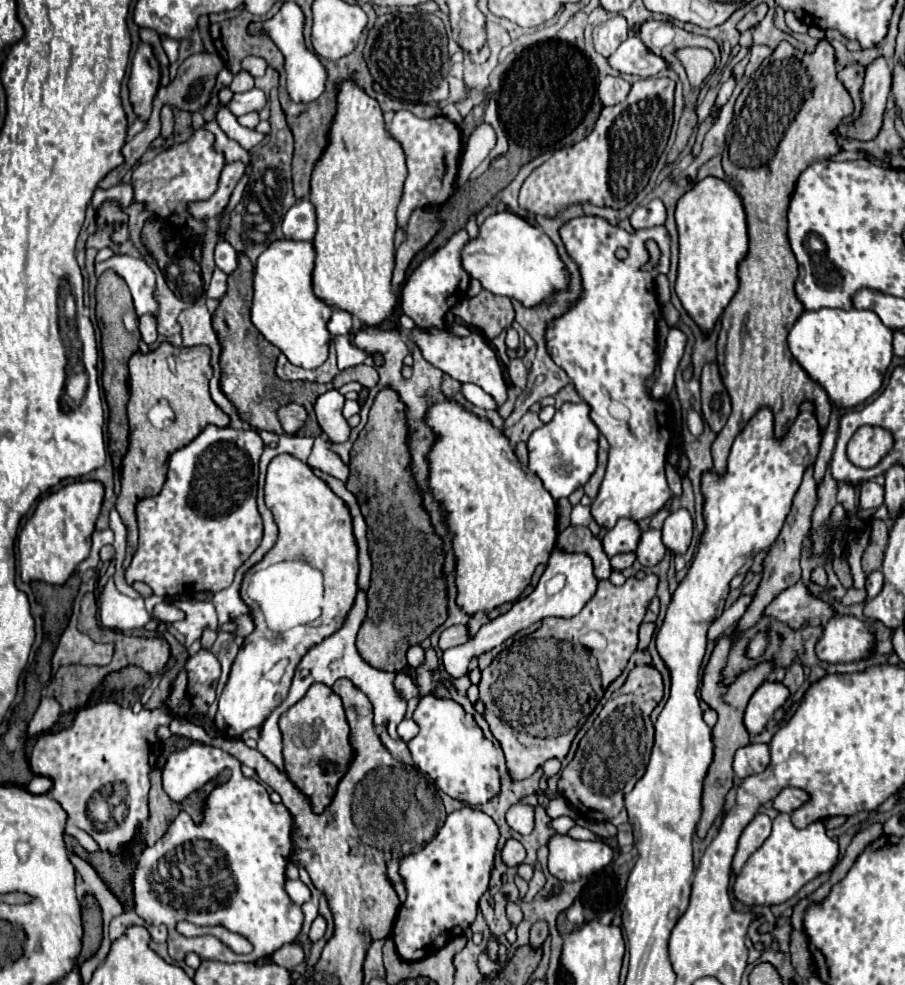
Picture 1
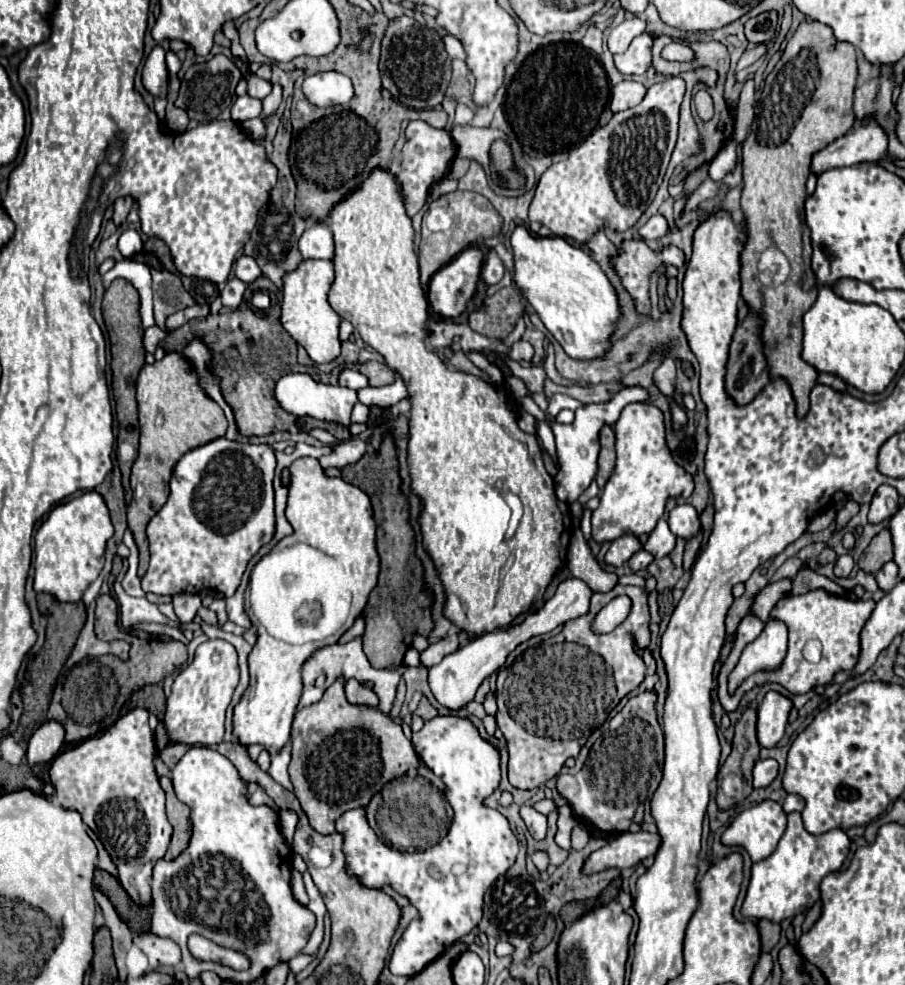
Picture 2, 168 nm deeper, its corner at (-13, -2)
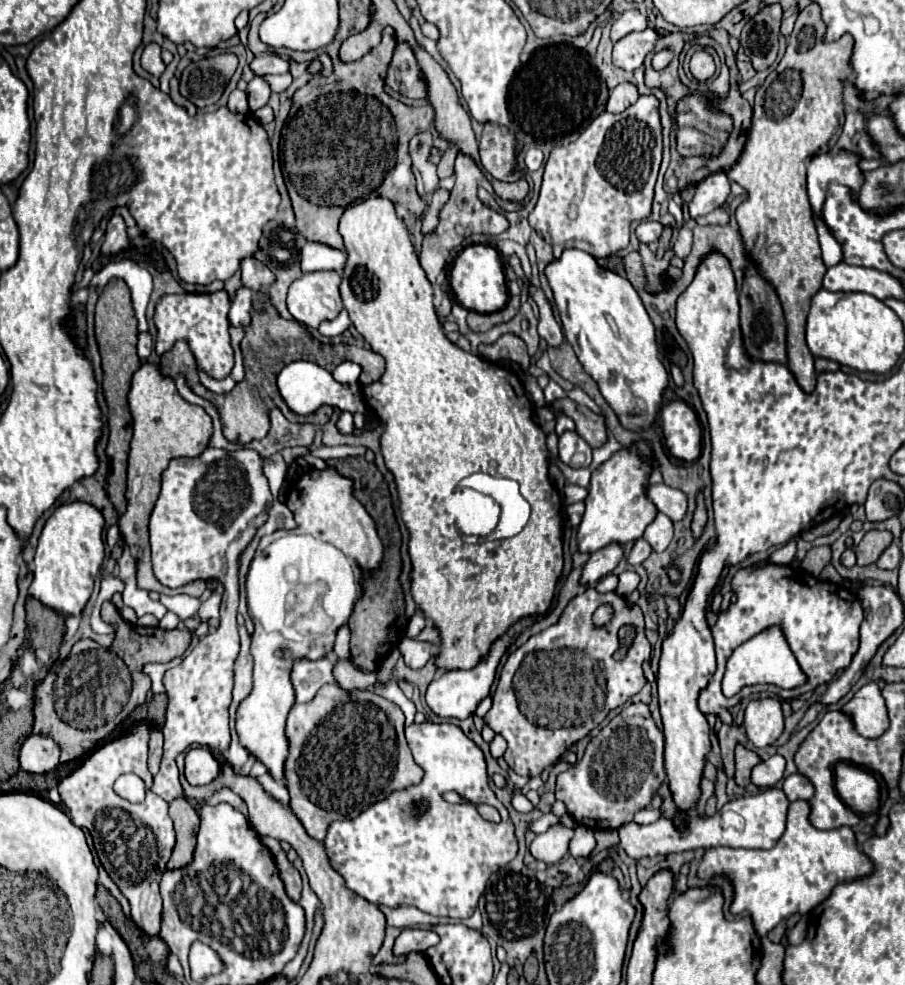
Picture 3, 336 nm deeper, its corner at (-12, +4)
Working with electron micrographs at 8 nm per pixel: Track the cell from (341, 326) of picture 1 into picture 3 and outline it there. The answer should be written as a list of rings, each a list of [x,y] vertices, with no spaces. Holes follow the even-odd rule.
[[[342,310],[334,320],[326,320],[322,326],[320,326],[320,334],[324,336],[324,338],[336,338],[336,336],[340,336],[344,330],[348,330],[348,326],[350,326],[350,317],[346,310]]]

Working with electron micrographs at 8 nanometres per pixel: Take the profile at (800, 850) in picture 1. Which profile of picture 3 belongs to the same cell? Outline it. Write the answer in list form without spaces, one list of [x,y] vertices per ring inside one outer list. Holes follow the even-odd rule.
[[[796,800],[790,802],[788,808],[788,822],[786,822],[786,830],[782,834],[782,838],[778,840],[778,844],[770,850],[744,850],[744,848],[710,848],[698,868],[698,874],[702,878],[710,878],[712,874],[728,874],[732,884],[734,884],[734,902],[730,906],[732,914],[740,914],[740,912],[748,912],[754,920],[754,928],[760,936],[766,936],[780,920],[792,916],[792,914],[806,914],[810,910],[814,910],[820,902],[824,902],[832,888],[838,882],[846,882],[858,876],[866,876],[872,872],[872,862],[860,852],[854,832],[848,826],[840,826],[834,830],[818,830],[810,824],[808,820],[808,812],[810,806],[806,800]]]

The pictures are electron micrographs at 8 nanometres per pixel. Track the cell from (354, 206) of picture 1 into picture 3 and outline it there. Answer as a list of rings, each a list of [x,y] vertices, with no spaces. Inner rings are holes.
[[[374,196],[350,204],[340,218],[340,236],[344,238],[348,256],[340,284],[344,308],[348,310],[354,328],[364,336],[370,348],[386,360],[384,376],[374,384],[362,386],[362,390],[366,402],[384,422],[380,438],[382,456],[388,470],[394,474],[402,520],[410,530],[408,552],[414,568],[410,576],[412,596],[424,616],[434,620],[440,632],[442,650],[436,658],[438,668],[470,670],[482,656],[486,656],[490,644],[516,620],[546,614],[550,610],[556,580],[562,574],[564,502],[548,478],[546,434],[532,422],[534,406],[524,392],[522,380],[514,372],[460,350],[444,336],[432,304],[432,286],[424,276],[416,250],[410,242],[410,232],[404,220],[396,214],[392,200]],[[476,472],[516,480],[520,484],[520,492],[524,492],[524,498],[532,504],[532,520],[528,520],[528,528],[512,536],[512,540],[478,544],[478,550],[474,548],[464,554],[464,540],[448,528],[448,492],[452,492],[462,478]]]

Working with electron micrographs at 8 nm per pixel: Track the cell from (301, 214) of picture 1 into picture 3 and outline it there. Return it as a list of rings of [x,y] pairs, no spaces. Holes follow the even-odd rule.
[[[306,242],[300,256],[302,256],[302,272],[342,270],[344,268],[344,252],[328,244]]]

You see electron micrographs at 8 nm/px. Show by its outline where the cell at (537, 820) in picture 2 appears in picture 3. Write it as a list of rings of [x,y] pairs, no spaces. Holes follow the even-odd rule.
[[[516,792],[516,794],[514,794],[512,806],[514,806],[514,810],[518,810],[518,812],[532,812],[532,810],[534,810],[534,806],[530,804],[530,800],[528,800],[522,792]]]

